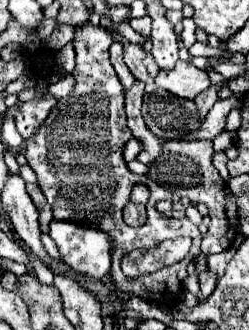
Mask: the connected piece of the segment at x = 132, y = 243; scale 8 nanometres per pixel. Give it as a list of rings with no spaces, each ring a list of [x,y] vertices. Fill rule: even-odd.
[[[93,24],[75,26],[75,38],[73,38],[73,48],[75,48],[75,54],[77,54],[77,66],[75,66],[75,72],[73,72],[73,76],[77,78],[75,90],[67,98],[59,100],[55,110],[51,110],[47,122],[39,128],[39,132],[33,138],[27,140],[25,156],[29,160],[29,166],[37,174],[37,184],[43,190],[43,194],[45,194],[45,198],[47,198],[51,210],[53,210],[53,216],[57,220],[73,220],[73,222],[93,226],[93,228],[99,228],[99,230],[105,230],[107,234],[111,234],[111,238],[113,238],[111,276],[113,276],[113,282],[117,284],[117,288],[149,302],[154,301],[165,306],[172,306],[182,294],[180,293],[182,283],[177,277],[180,265],[167,266],[167,268],[161,268],[153,274],[139,276],[139,278],[127,278],[121,272],[121,258],[125,254],[129,254],[131,250],[137,250],[137,248],[153,248],[159,242],[171,238],[171,228],[167,226],[167,218],[163,218],[155,210],[155,204],[159,200],[171,198],[171,192],[167,192],[165,188],[149,188],[151,196],[149,196],[149,202],[147,202],[147,222],[139,228],[131,228],[129,224],[125,224],[123,208],[129,202],[133,186],[137,186],[137,184],[149,184],[151,186],[151,182],[147,180],[147,176],[131,174],[127,170],[125,160],[123,160],[123,148],[129,142],[131,132],[127,130],[127,116],[123,112],[123,86],[121,86],[121,82],[119,82],[119,78],[117,78],[117,74],[115,74],[115,70],[109,62],[109,46],[111,44],[113,44],[113,38],[103,26],[93,26]]]

